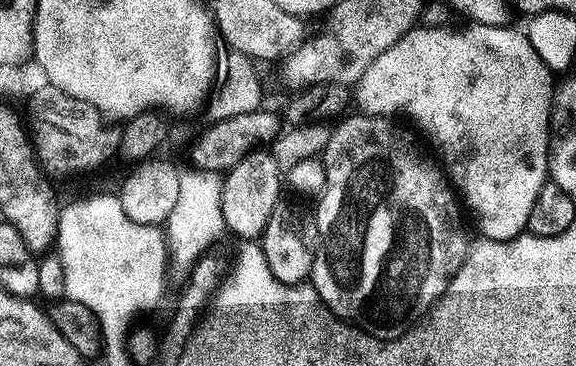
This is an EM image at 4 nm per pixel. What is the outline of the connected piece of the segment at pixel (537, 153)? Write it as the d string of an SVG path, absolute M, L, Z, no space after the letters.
M465 23L462 29L444 29L441 25L429 25L426 29L421 28L414 27L408 33L404 33L394 45L387 47L387 51L380 53L363 71L363 75L357 80L355 86L355 105L361 108L358 110L362 114L371 117L388 117L390 119L410 117L429 136L430 143L437 148L437 153L441 156L440 164L454 190L459 194L464 208L466 210L469 208L473 212L473 217L477 220L477 229L481 232L480 236L487 241L509 241L512 237L520 237L529 228L531 207L535 207L535 198L547 180L549 115L551 112L550 72L531 47L528 36L522 30L520 33L519 30L513 29L514 27Z

